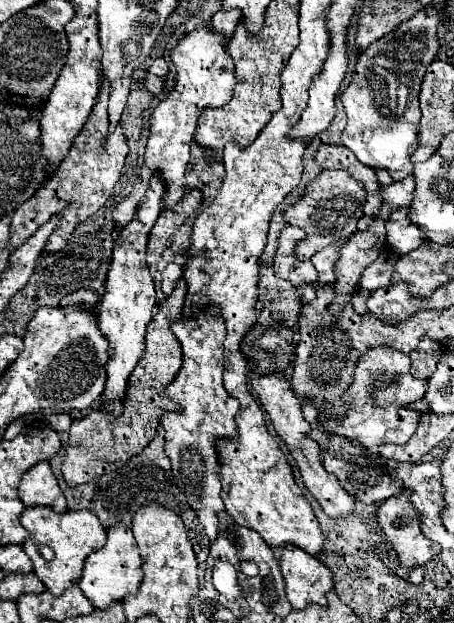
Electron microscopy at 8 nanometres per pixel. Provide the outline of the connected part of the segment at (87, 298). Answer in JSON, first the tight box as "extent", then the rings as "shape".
{"extent":[60,289,98,309],"shape":[[[78,289],[78,291],[70,293],[70,295],[66,295],[60,305],[66,307],[66,305],[76,305],[76,303],[92,309],[92,307],[98,305],[98,295],[94,293],[94,289]]]}

